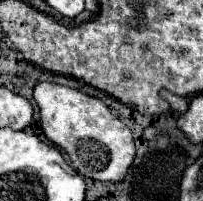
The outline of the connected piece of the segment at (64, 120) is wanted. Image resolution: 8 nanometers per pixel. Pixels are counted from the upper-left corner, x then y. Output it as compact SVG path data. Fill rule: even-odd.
M39 82L33 96L41 112L43 134L69 156L71 166L81 176L101 182L121 182L127 176L135 160L133 134L119 118L109 112L109 108L99 98L49 82Z

